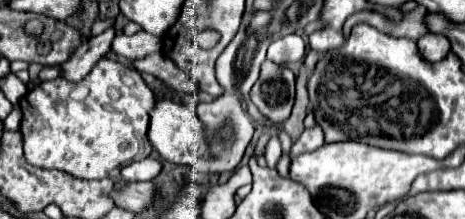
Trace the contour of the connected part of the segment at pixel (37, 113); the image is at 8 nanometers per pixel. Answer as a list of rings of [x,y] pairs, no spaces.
[[[101,58],[79,82],[57,78],[41,82],[21,100],[25,158],[33,166],[53,168],[83,180],[119,178],[119,170],[131,160],[151,154],[147,140],[149,112],[155,104],[153,90],[141,74],[113,58]]]

